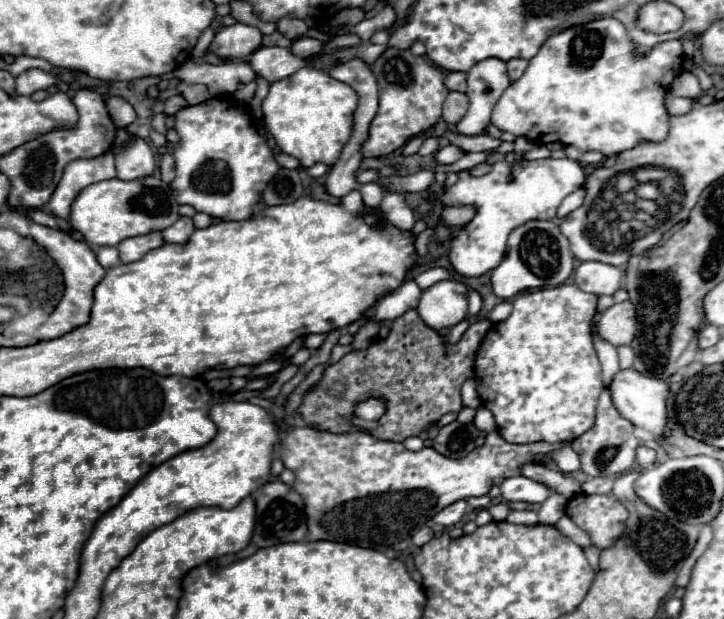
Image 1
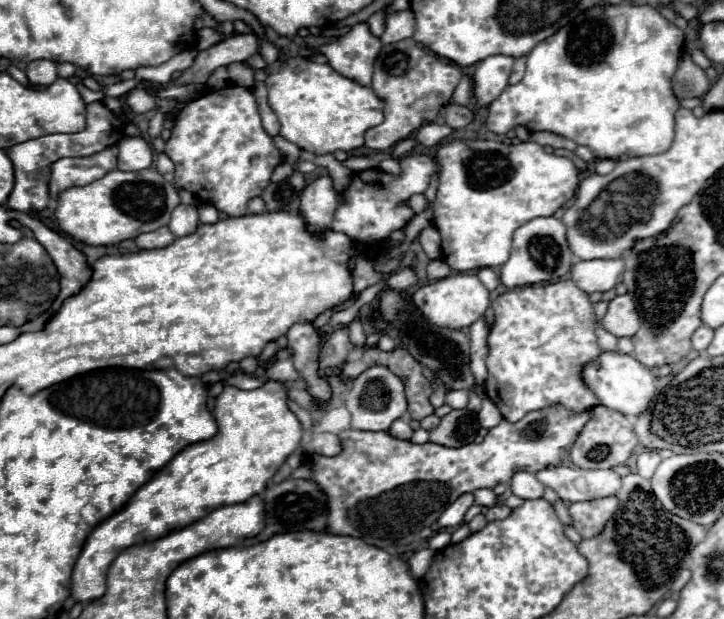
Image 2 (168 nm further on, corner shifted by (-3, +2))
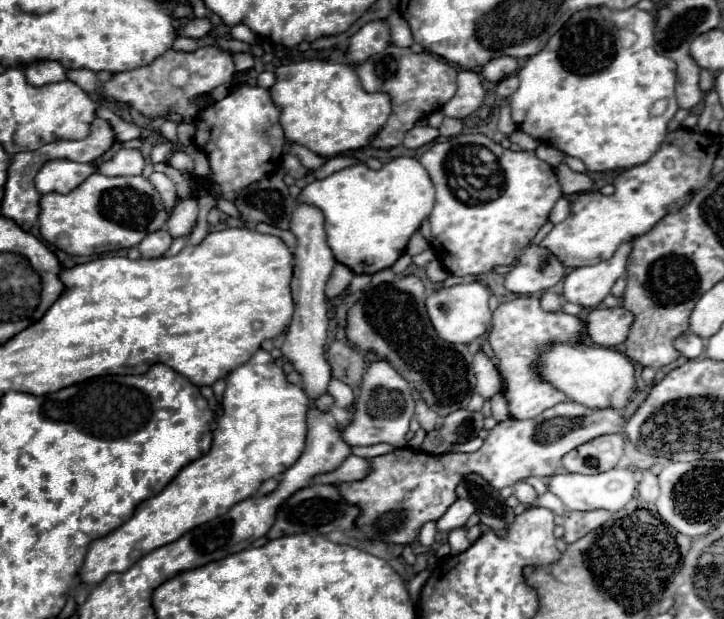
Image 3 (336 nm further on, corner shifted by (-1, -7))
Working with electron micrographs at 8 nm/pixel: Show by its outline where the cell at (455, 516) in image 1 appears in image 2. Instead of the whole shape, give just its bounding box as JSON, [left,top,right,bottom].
[438,494,474,528]

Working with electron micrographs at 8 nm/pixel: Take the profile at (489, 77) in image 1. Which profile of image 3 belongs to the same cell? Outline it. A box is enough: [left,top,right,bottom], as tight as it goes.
[482,57,520,83]

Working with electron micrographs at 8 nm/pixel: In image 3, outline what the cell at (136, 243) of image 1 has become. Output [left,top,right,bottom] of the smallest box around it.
[138,229,172,259]

